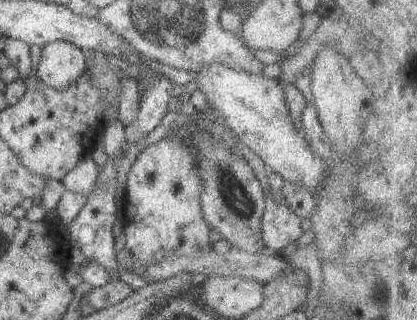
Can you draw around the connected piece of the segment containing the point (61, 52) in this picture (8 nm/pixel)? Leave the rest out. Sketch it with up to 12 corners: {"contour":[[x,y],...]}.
{"contour":[[71,42],[43,46],[36,75],[51,91],[69,88],[87,55]]}

